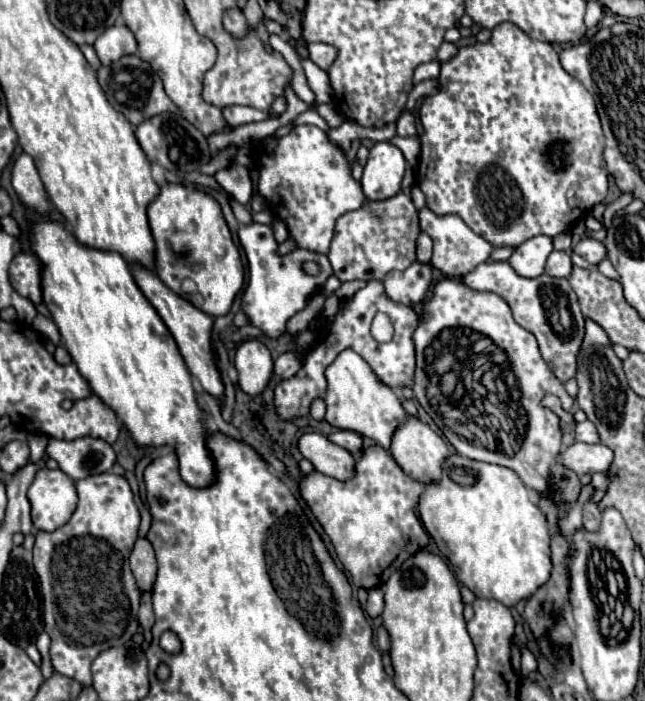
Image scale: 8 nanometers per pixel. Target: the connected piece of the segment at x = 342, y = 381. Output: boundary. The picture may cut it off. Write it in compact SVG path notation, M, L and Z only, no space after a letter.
M345 349L325 371L327 377L327 415L325 421L337 429L357 431L363 437L373 439L381 447L389 449L395 431L407 421L407 413L399 401L399 397L385 387L377 375L373 375L371 367L355 353Z

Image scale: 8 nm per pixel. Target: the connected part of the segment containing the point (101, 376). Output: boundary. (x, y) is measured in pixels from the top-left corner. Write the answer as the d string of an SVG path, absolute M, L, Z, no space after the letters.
M41 221L33 225L33 249L43 263L43 301L61 331L65 349L77 365L79 373L89 383L91 391L115 411L119 421L129 431L139 447L173 447L179 459L179 475L191 487L209 487L215 483L217 471L211 451L207 447L207 429L203 423L203 409L193 391L191 373L177 349L173 335L157 315L155 307L145 299L137 287L127 261L113 251L97 251L77 243L77 239L55 221Z

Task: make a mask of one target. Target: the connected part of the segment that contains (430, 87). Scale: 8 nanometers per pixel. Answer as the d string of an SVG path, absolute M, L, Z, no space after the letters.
M429 79L415 85L408 95L406 110L413 112L418 99L434 95L438 91L438 79Z

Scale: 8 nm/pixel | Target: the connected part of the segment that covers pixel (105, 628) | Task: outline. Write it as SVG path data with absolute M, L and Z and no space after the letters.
M101 473L77 481L75 487L79 495L79 505L75 513L65 525L61 525L51 533L47 531L35 533L33 561L41 581L43 619L45 619L45 631L51 637L53 667L63 675L77 679L81 685L91 685L91 661L109 647L125 645L139 629L137 609L139 609L141 589L131 573L129 555L139 535L141 517L125 477L113 473Z

